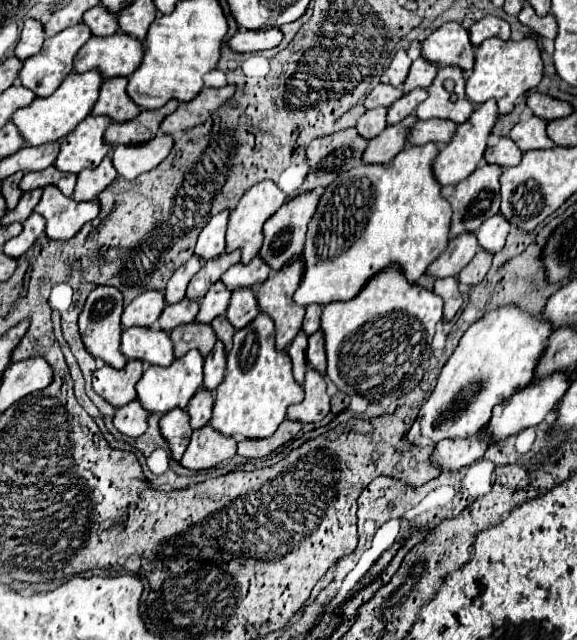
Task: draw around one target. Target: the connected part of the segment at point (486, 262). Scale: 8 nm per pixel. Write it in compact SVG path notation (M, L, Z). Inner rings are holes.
M478 250L474 254L474 258L470 260L470 264L458 274L458 284L460 286L474 286L478 282L484 280L488 268L492 264L492 256L490 252L484 252L484 250Z

